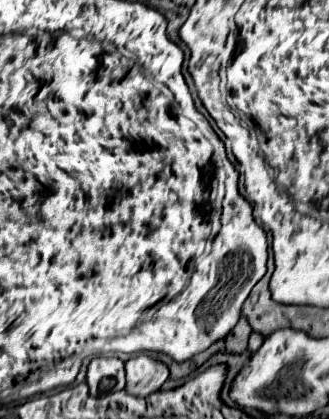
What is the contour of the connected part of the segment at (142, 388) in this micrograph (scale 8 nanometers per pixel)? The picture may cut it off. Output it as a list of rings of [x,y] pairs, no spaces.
[[[144,353],[136,354],[131,360],[127,360],[125,372],[127,372],[125,390],[137,396],[147,396],[159,390],[170,375],[166,365],[155,367],[155,360]]]

